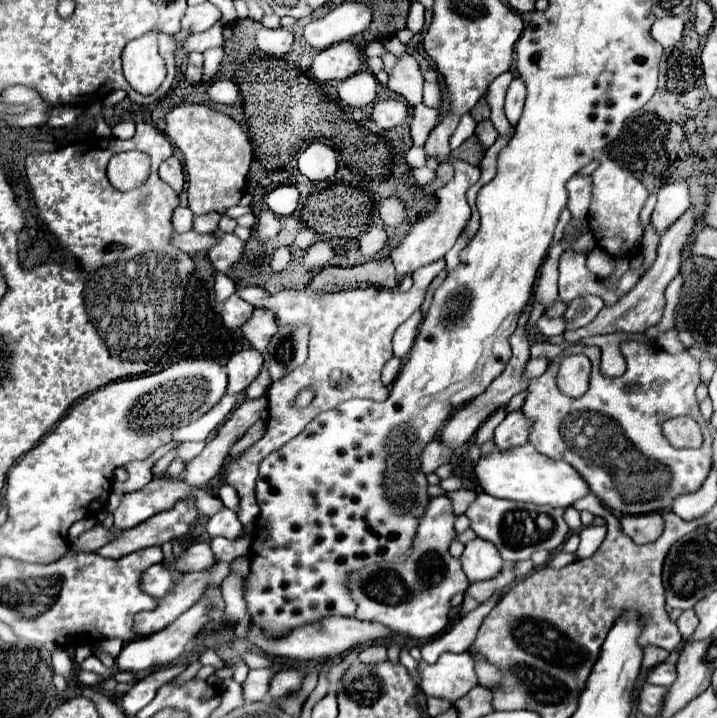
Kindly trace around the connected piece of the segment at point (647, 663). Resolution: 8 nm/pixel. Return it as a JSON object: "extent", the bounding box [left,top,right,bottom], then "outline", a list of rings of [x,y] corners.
{"extent":[643,646,669,670],"outline":[[[645,646],[645,658],[643,658],[643,666],[647,670],[651,670],[653,666],[657,666],[661,660],[667,660],[669,652],[665,652],[663,648],[657,646]]]}

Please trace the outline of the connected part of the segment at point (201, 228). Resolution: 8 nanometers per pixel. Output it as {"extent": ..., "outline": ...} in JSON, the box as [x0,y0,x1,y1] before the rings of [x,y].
{"extent":[193,212,221,234],"outline":[[[217,212],[203,214],[203,216],[195,216],[193,230],[197,230],[197,232],[205,232],[205,234],[211,234],[211,232],[217,230],[219,220],[221,220],[221,214],[217,214]]]}

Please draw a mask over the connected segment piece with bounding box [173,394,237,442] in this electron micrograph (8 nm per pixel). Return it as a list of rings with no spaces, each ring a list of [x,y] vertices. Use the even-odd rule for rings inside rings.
[[[225,394],[207,414],[203,414],[199,420],[189,422],[187,426],[173,432],[173,440],[185,442],[185,440],[205,440],[223,420],[228,417],[229,412],[235,408],[237,396]]]

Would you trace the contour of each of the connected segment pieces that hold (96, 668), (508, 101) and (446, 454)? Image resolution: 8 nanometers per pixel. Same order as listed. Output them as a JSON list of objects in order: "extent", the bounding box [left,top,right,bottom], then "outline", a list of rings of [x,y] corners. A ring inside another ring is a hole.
[{"extent":[81,654,111,680],"outline":[[[93,654],[81,662],[81,668],[83,668],[83,670],[91,670],[91,672],[103,676],[103,680],[107,680],[107,678],[111,676],[111,670],[105,668],[105,666],[101,664],[101,660],[99,660],[97,656],[93,656]]]},{"extent":[505,76,527,126],"outline":[[[517,76],[513,78],[509,90],[507,90],[507,96],[505,96],[505,114],[509,118],[509,122],[515,126],[521,112],[523,112],[523,104],[525,104],[525,96],[527,96],[527,88],[525,88],[525,82]]]},{"extent":[421,440,453,474],"outline":[[[433,440],[425,446],[423,454],[421,454],[421,472],[423,474],[431,474],[435,472],[441,464],[447,464],[453,458],[453,450],[445,450],[445,446],[441,446],[441,442]]]}]

